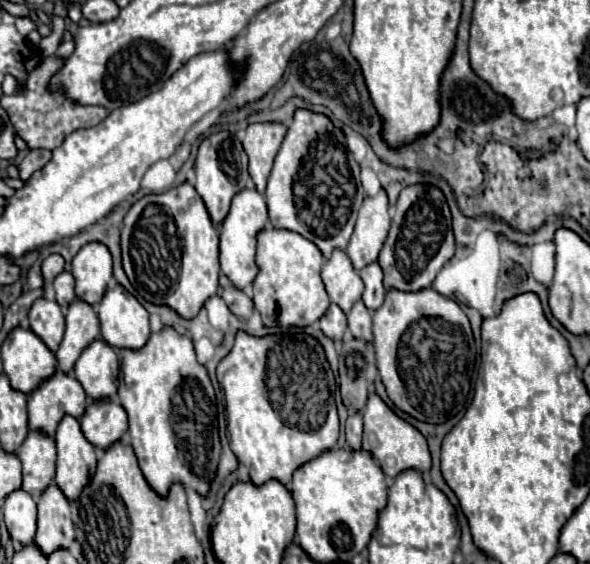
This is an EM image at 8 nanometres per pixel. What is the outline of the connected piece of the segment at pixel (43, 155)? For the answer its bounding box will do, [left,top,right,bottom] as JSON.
[18,150,50,180]

